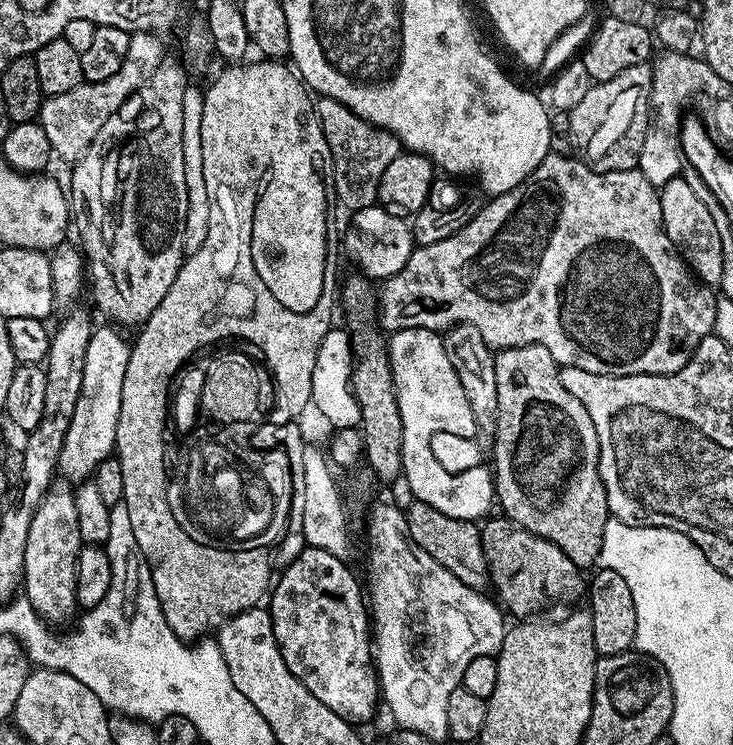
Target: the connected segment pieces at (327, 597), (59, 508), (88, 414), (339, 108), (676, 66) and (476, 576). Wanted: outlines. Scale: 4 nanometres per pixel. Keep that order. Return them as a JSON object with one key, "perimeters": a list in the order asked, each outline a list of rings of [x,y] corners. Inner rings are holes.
{"perimeters":[[[[303,548],[283,569],[280,581],[279,576],[275,581],[270,592],[270,611],[276,645],[290,674],[322,706],[330,706],[338,718],[361,726],[375,714],[382,693],[374,663],[374,636],[370,631],[366,592],[360,589],[348,566],[334,554],[326,554],[326,550]]],[[[64,482],[53,483],[44,493],[42,502],[34,514],[34,522],[30,522],[22,585],[23,595],[34,606],[37,615],[47,620],[49,625],[64,626],[56,624],[64,624],[72,615],[77,615],[76,567],[81,547],[78,508],[75,506],[73,489]]],[[[97,327],[90,338],[90,346],[86,346],[82,394],[78,394],[78,406],[74,406],[74,418],[70,418],[70,430],[66,430],[66,442],[62,442],[58,465],[59,475],[68,482],[87,481],[98,465],[113,455],[116,446],[118,414],[122,410],[122,378],[132,350],[119,327],[107,327]]],[[[320,96],[315,101],[315,113],[332,155],[335,199],[337,201],[340,199],[352,212],[373,207],[379,198],[379,183],[382,182],[382,174],[385,173],[386,166],[390,165],[394,158],[402,152],[401,141],[396,139],[395,132],[387,132],[384,128],[379,128],[358,118],[358,114],[354,114],[346,106],[342,106],[342,102],[329,96]]],[[[661,54],[655,57],[652,70],[652,98],[650,101],[650,123],[640,151],[640,173],[648,181],[660,189],[682,172],[682,157],[680,153],[679,134],[680,122],[685,115],[684,101],[692,84],[688,84],[688,76],[712,76],[714,70],[703,59],[695,58],[692,54],[675,55]],[[688,72],[688,76],[684,76]]],[[[416,500],[406,511],[406,515],[409,536],[418,546],[422,546],[422,550],[426,550],[426,554],[430,554],[442,566],[446,566],[446,570],[450,570],[454,578],[466,582],[466,586],[477,590],[489,587],[488,559],[480,545],[481,525],[477,521],[450,518],[450,514],[442,514],[434,510],[434,506],[421,500]]]]}

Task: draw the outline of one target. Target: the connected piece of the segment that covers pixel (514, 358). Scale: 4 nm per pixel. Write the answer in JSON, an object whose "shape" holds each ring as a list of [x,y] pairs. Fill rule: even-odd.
{"shape":[[[527,344],[501,348],[495,353],[495,358],[498,414],[496,435],[491,437],[490,444],[492,460],[496,463],[494,483],[498,508],[518,527],[530,534],[538,534],[538,538],[546,538],[546,542],[554,542],[554,546],[558,546],[558,550],[562,550],[562,554],[566,554],[566,558],[581,570],[591,569],[600,559],[604,527],[610,518],[606,502],[608,490],[604,487],[604,477],[600,475],[598,430],[594,430],[594,422],[586,406],[582,406],[582,402],[562,386],[561,365],[557,364],[546,346]]]}

